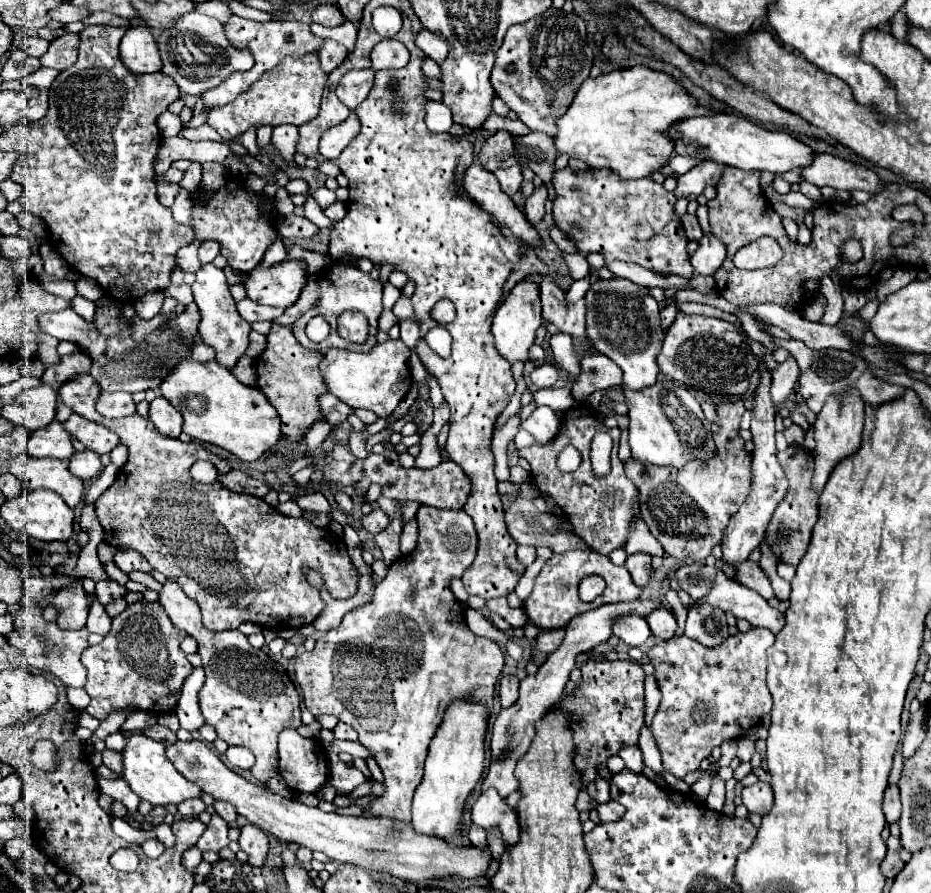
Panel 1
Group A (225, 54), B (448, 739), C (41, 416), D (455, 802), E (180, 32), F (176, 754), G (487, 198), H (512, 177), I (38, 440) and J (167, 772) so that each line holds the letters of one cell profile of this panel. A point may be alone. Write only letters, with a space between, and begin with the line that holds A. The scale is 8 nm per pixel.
A E
B D
C
F
G
H
I
J

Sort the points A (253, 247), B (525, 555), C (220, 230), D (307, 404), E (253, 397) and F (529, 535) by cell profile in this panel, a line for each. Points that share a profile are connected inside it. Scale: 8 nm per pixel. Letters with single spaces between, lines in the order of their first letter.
A C
B
D
E
F

